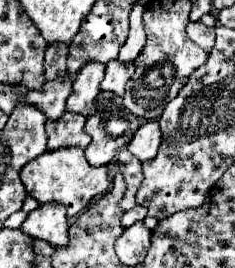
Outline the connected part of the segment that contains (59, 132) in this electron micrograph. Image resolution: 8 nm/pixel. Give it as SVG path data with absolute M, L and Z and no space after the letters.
M66 110L62 118L46 122L48 146L46 150L58 150L66 146L80 146L86 148L90 144L90 136L84 132L84 116L74 116L74 112Z

